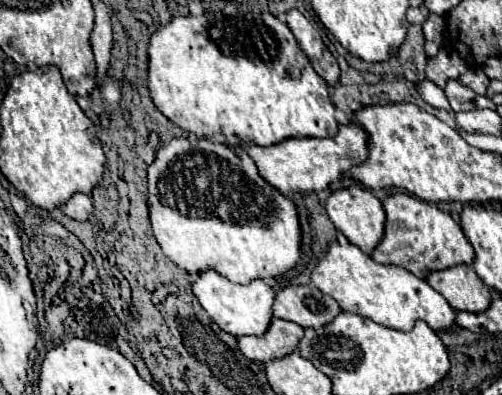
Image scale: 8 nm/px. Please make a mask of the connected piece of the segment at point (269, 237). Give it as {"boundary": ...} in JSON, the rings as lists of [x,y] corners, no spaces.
{"boundary":[[[186,136],[172,138],[166,146],[158,148],[156,160],[148,166],[148,208],[160,248],[178,268],[190,274],[216,270],[230,282],[248,284],[256,278],[282,276],[300,262],[302,230],[296,204],[258,174],[254,160],[244,148],[200,140],[198,150]]]}

